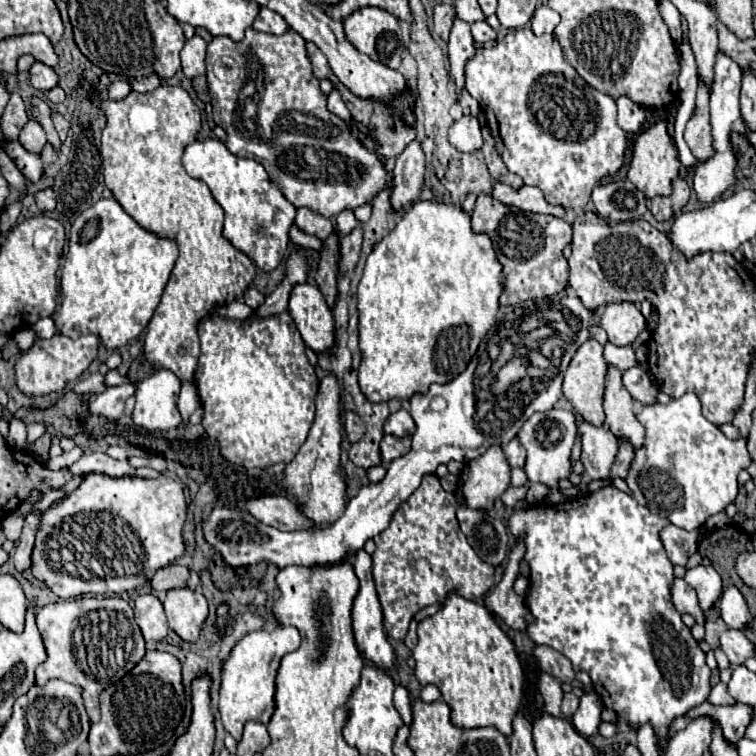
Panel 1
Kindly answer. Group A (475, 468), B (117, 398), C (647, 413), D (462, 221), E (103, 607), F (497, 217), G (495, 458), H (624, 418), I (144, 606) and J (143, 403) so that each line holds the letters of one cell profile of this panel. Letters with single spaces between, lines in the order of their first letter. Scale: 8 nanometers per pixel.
A G
B
C
D
E
F
H
I
J

